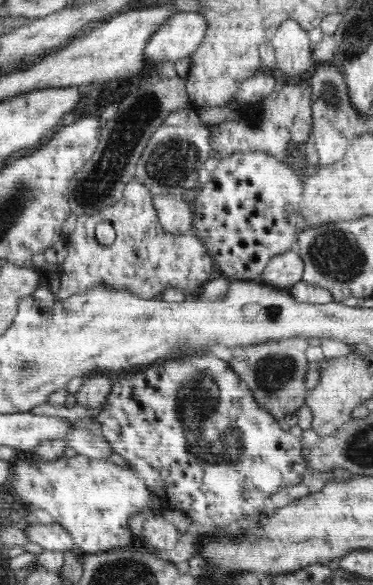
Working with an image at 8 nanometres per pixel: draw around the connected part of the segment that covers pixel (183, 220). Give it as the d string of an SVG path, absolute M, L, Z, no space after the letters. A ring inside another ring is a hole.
M153 195L152 202L156 209L159 223L170 233L180 234L194 229L192 208L181 195Z

